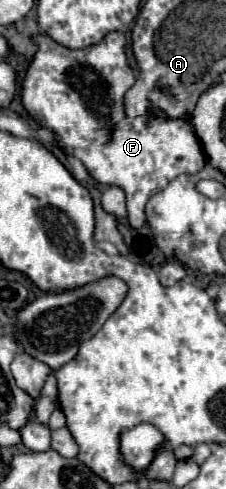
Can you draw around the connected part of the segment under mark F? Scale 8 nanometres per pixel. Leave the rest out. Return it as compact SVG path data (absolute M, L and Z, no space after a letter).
M121 31L109 33L101 43L91 45L87 49L67 49L55 43L47 35L37 37L39 51L31 61L21 89L21 103L27 113L43 127L55 133L55 141L69 153L75 153L77 159L87 167L87 171L97 179L101 185L117 185L127 193L127 211L129 211L129 225L133 229L141 229L147 225L145 221L145 201L157 189L169 185L171 179L179 175L195 175L205 167L203 149L191 129L189 123L173 123L173 121L155 121L149 123L147 117L141 119L127 119L123 95L135 83L135 71L129 67L125 55L125 35Z

